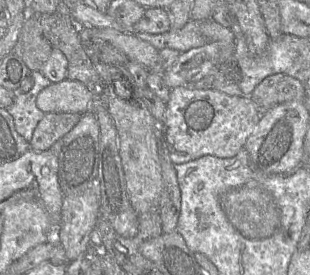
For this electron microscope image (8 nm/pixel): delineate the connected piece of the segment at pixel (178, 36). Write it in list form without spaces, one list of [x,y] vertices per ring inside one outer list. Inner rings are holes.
[[[192,19],[179,30],[170,29],[162,34],[137,33],[136,37],[150,43],[158,51],[170,48],[184,53],[206,44],[205,38],[199,31],[198,21]]]

